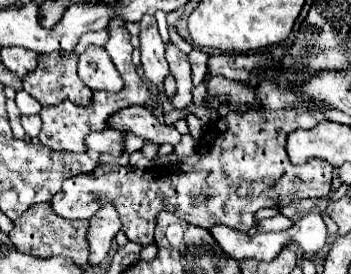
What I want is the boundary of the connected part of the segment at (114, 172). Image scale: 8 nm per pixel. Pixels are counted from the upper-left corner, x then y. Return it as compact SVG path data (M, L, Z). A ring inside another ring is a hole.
M251 110L227 114L207 128L199 140L199 162L195 166L175 162L139 170L129 164L103 164L91 174L65 180L63 188L49 204L57 216L69 220L91 218L105 204L113 204L123 222L125 236L141 246L153 244L155 216L163 210L199 228L225 224L233 230L249 232L253 214L259 208L283 208L305 198L329 196L334 167L313 158L303 168L295 168L285 152L287 136L293 130L313 128L315 124L317 120L313 114L299 110Z

